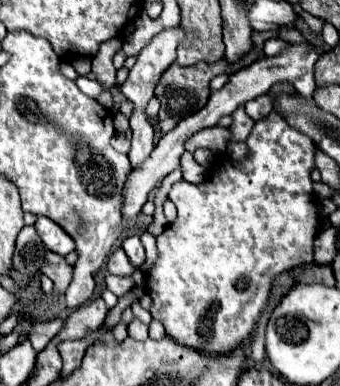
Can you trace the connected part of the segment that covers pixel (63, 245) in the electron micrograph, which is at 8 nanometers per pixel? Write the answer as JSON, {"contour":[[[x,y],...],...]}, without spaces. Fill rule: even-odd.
{"contour":[[[39,216],[35,222],[35,228],[48,250],[63,257],[75,250],[73,238],[63,228],[59,228],[59,224],[49,220],[47,216]]]}

